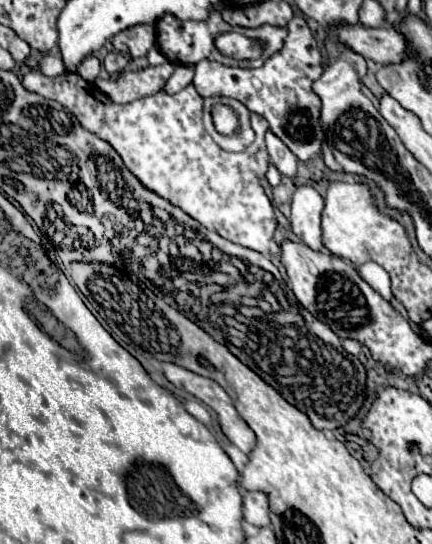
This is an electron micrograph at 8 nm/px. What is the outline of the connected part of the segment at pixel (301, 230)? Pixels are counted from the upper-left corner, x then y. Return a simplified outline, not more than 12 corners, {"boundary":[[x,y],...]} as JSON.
{"boundary":[[311,186],[291,202],[293,234],[323,250],[323,198]]}

